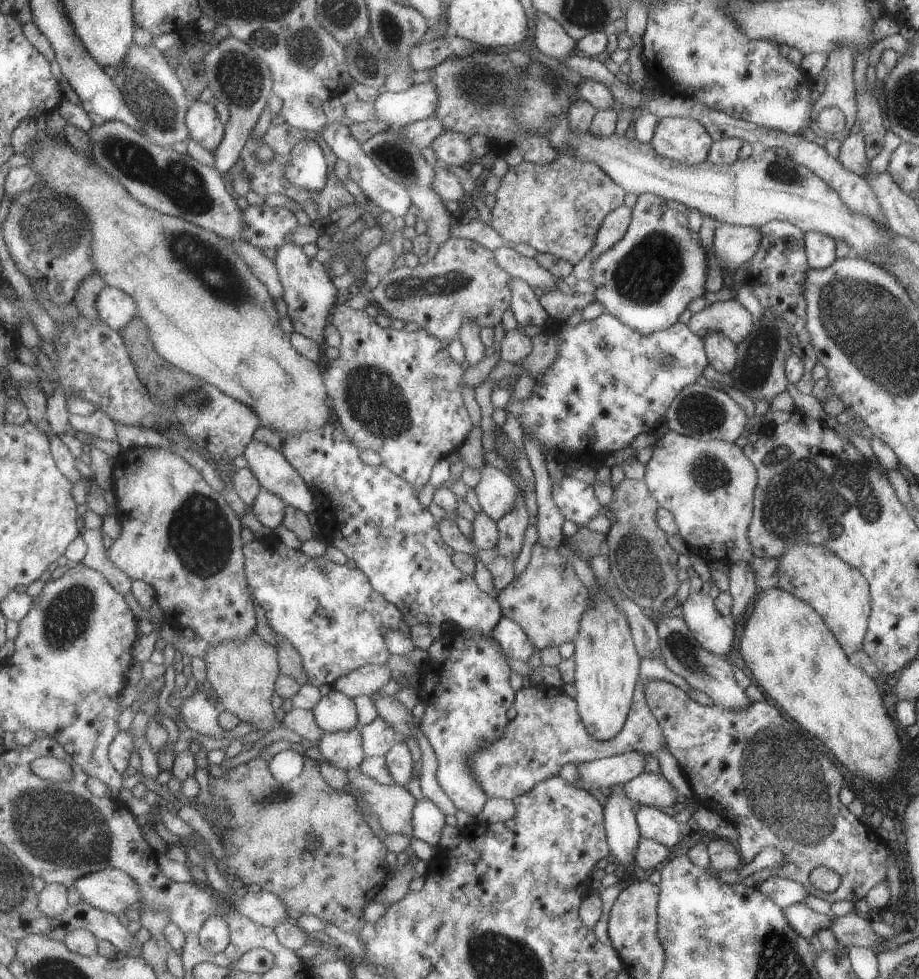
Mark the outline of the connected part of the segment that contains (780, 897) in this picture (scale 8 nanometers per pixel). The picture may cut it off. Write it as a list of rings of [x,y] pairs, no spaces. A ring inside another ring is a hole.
[[[781,877],[766,878],[755,887],[765,898],[771,899],[779,908],[799,903],[807,895],[799,883]]]

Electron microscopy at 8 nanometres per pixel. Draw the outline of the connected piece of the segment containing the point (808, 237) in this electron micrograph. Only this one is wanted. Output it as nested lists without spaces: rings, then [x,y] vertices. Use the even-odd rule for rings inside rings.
[[[821,232],[803,233],[806,263],[809,268],[821,270],[827,268],[835,259],[835,239]]]

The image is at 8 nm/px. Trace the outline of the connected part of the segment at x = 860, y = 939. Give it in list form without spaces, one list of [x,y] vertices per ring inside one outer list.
[[[851,911],[830,920],[828,929],[836,940],[846,948],[863,947],[870,949],[885,939],[877,936],[870,928],[870,918]]]

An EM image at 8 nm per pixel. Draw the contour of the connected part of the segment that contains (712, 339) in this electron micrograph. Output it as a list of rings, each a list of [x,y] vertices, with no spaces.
[[[715,332],[706,335],[702,341],[709,366],[721,374],[729,374],[737,362],[736,344],[723,333]]]

